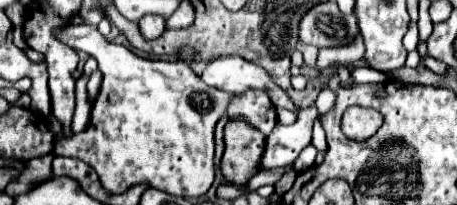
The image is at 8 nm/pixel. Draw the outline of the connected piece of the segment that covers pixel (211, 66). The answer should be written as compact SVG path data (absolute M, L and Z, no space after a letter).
M223 56L209 62L201 74L201 80L211 88L219 88L223 92L233 92L233 94L241 94L251 88L263 90L265 94L269 94L275 106L299 112L289 100L289 96L279 86L273 86L269 74L263 68L243 60L241 56Z

